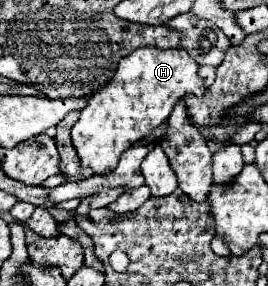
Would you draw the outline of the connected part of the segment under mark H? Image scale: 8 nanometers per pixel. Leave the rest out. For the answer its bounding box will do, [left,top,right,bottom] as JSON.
[71,45,205,173]

